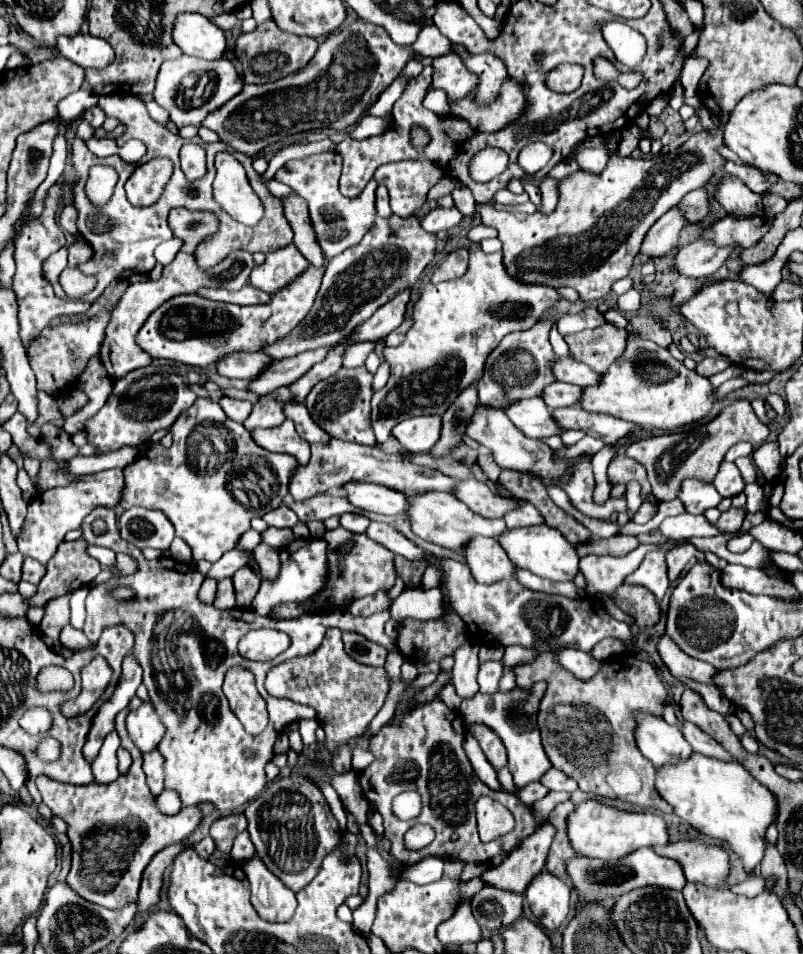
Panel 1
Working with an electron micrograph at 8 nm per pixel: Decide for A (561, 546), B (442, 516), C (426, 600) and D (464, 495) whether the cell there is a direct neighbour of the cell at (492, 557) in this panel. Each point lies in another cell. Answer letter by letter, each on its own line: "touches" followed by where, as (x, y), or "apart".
A: touches (505, 552)
B: touches (477, 535)
C: apart
D: apart

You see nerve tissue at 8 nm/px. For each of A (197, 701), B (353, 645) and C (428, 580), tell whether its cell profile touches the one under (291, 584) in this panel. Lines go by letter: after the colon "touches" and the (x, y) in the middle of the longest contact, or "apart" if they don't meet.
A: touches (257, 614)
B: apart
C: apart

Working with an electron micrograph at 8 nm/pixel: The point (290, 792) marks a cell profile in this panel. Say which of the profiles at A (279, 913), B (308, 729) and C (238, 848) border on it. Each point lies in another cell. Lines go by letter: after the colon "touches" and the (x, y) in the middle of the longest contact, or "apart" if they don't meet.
A: touches (274, 873)
B: apart
C: touches (251, 840)

